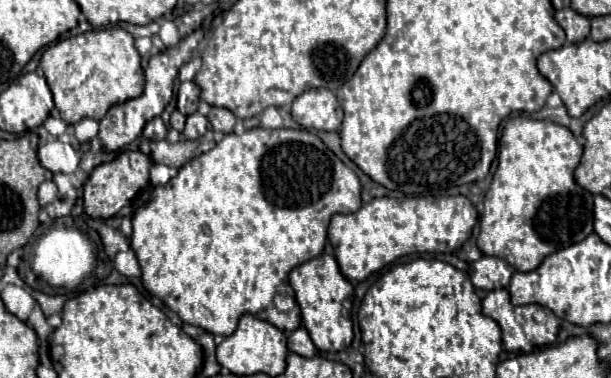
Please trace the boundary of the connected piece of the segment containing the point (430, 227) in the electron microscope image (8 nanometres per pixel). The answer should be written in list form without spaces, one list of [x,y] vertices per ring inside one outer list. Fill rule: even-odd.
[[[464,195],[457,196],[416,196],[401,199],[391,197],[374,198],[372,202],[364,204],[354,214],[334,214],[328,228],[328,240],[334,246],[334,256],[338,260],[340,272],[352,282],[362,282],[370,274],[382,270],[390,262],[400,256],[416,253],[454,253],[468,240],[472,228],[478,220],[476,208]]]

